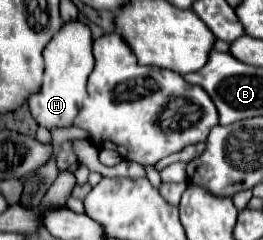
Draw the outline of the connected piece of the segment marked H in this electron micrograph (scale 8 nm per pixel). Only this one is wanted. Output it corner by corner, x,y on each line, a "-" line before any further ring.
82,22
64,24
62,32
54,36
54,42
46,46
44,60
46,60
46,70
42,78
42,88
28,100
32,118
36,120
38,126
44,126
46,130
70,128
82,108
82,100
86,96
86,80
94,68
92,38
88,26
84,26

